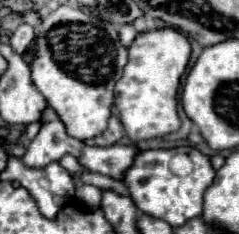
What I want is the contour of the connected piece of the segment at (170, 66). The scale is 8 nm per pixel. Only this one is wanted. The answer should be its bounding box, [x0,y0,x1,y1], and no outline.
[114,29,190,141]

